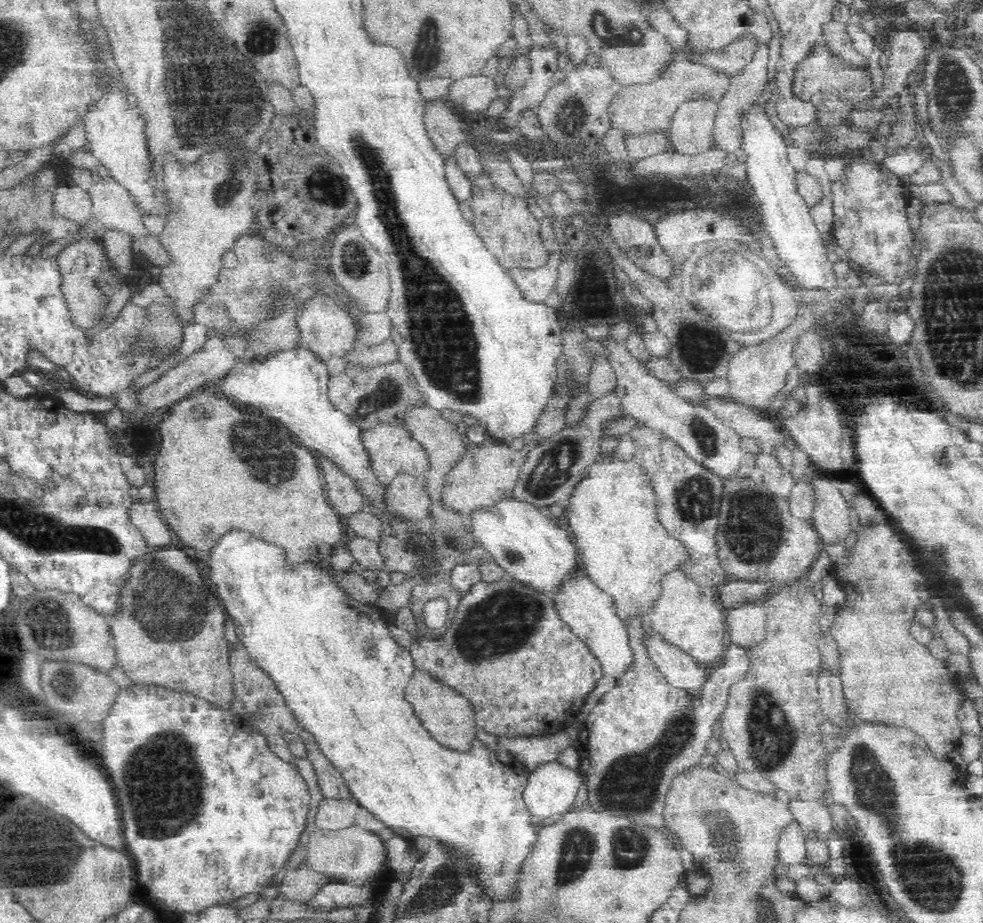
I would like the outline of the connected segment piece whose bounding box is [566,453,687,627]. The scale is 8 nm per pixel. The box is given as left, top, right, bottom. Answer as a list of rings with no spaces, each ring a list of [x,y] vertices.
[[[602,453],[600,454],[600,460],[595,464],[592,464],[592,466],[586,470],[586,477],[576,484],[572,496],[570,496],[569,500],[566,502],[566,516],[568,516],[568,520],[566,521],[570,526],[569,532],[572,536],[572,542],[577,549],[577,556],[579,557],[580,562],[584,564],[584,572],[588,574],[590,579],[592,579],[600,589],[610,595],[616,616],[622,622],[626,623],[627,627],[628,620],[632,620],[632,618],[641,619],[640,616],[649,616],[650,612],[652,612],[656,606],[656,600],[660,598],[660,592],[662,592],[662,576],[666,576],[668,572],[678,569],[680,564],[684,563],[684,560],[687,560],[687,555],[685,554],[682,543],[679,540],[672,538],[672,536],[668,536],[668,532],[656,522],[654,495],[652,494],[652,490],[650,490],[652,486],[650,486],[649,480],[644,476],[643,468],[640,468],[637,464],[632,462],[612,462],[612,457],[613,453],[609,455]]]

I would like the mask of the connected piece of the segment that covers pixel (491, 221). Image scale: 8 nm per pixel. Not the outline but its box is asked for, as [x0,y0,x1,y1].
[469,185,551,272]

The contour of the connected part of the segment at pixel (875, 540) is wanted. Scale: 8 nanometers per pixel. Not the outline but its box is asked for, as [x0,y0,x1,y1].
[830,525,963,760]

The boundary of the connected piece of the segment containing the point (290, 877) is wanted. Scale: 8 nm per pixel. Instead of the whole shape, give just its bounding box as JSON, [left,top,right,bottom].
[278,866,325,904]

